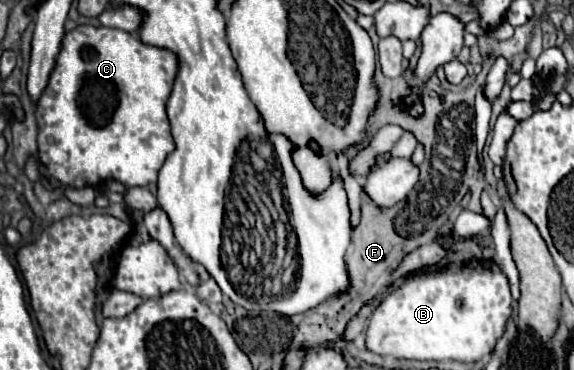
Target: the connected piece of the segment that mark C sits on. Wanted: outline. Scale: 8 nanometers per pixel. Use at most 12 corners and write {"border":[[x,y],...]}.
{"border":[[78,25],[36,103],[68,187],[156,183],[178,57]]}

